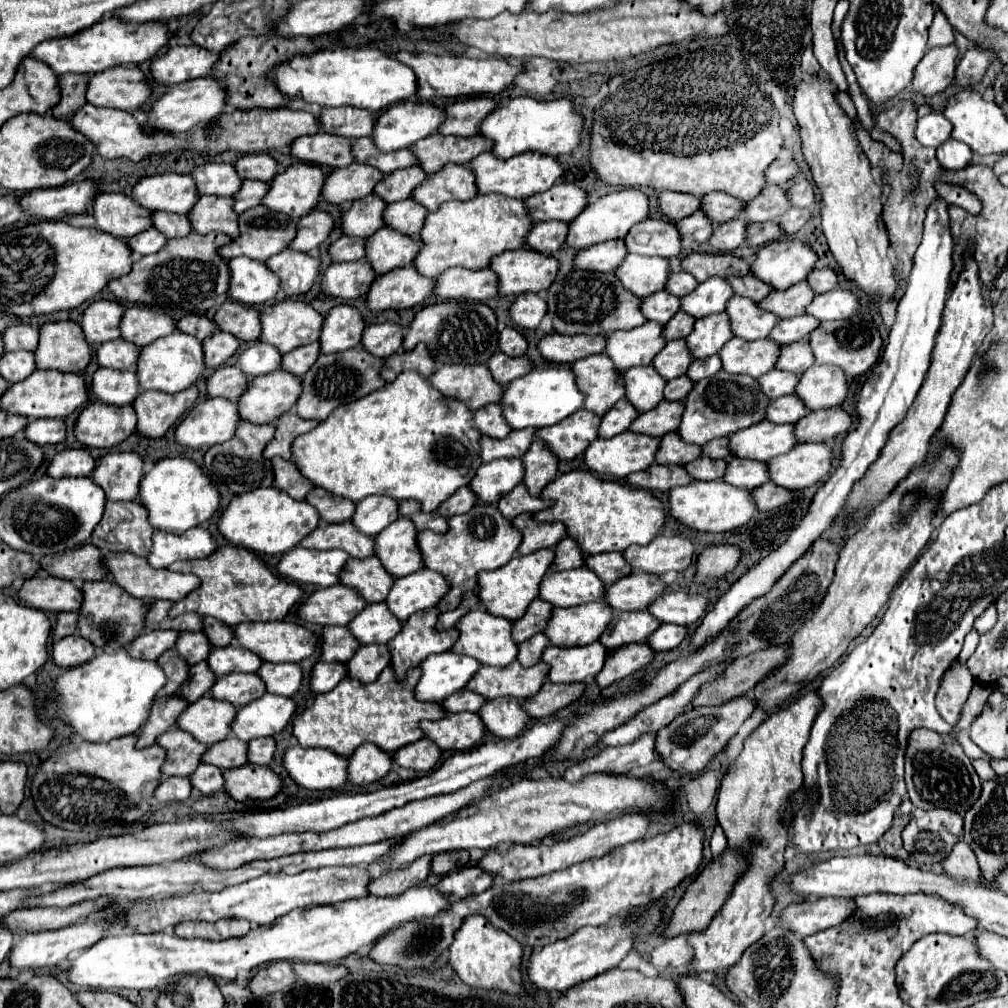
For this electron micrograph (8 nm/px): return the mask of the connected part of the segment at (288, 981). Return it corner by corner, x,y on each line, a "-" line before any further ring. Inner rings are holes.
288,961
270,963
258,971
258,975
250,981
250,991
254,995
272,995
284,991
286,987
296,983
294,969

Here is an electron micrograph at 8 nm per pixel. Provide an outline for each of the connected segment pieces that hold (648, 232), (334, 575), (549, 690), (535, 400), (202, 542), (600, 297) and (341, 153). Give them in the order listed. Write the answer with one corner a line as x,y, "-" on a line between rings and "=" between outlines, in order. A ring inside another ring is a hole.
644,219
636,223
624,237
626,251
638,255
676,257
680,253
680,235
676,227
666,219
-
640,235
640,239
636,239
=
298,545
280,557
276,571
298,585
330,587
338,583
338,573
342,571
346,559
348,553
338,549
314,551
=
544,683
536,695
522,701
522,709
532,719
544,719
576,701
582,695
582,691
584,691
582,683
570,683
570,685
=
556,367
534,369
504,387
500,405
504,419
512,429
528,429
528,427
538,429
538,427
556,425
574,411
582,409
584,395
576,389
574,375
570,369
556,369
=
192,527
180,535
156,531
152,535
152,549
146,557
150,567
162,569
180,559
204,559
218,545
212,541
212,535
204,527
=
572,271
548,289
548,315
554,319
554,331
564,335
608,335
618,329
634,329
646,319
640,313
640,299
628,293
612,273
=
316,133
310,137
298,137
290,145
290,155
296,161
336,169
352,163
350,157
350,141
342,137
334,137
328,133

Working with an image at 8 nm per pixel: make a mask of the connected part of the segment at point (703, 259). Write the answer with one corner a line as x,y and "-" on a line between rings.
692,253
682,259
682,269
698,279
698,283
710,277
742,277
748,275
750,265
730,253

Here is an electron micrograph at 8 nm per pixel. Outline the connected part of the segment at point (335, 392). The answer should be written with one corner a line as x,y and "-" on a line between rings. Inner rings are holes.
360,345
352,347
348,351
320,355
316,359
314,367
310,367
310,371
306,371
306,375
300,377
302,395
298,397
298,403
296,403
296,415
302,419
324,421
332,413
332,409
344,405
344,403
352,403
352,401
366,397
368,393
384,387
384,381
380,377
382,365
384,365
384,359
372,357

